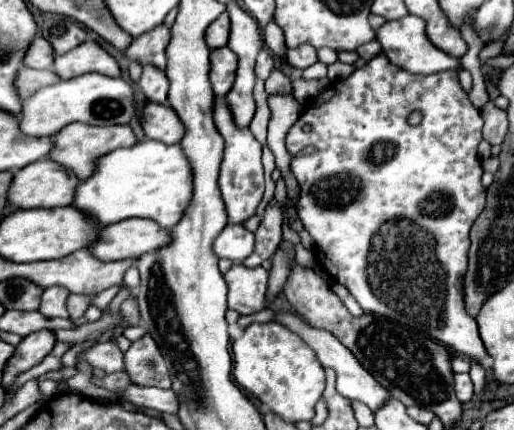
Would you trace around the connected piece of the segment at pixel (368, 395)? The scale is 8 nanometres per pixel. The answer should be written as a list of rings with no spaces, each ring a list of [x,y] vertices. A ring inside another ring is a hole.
[[[279,310],[279,312],[275,312],[275,320],[277,320],[279,324],[287,326],[291,332],[299,334],[299,336],[317,352],[319,362],[321,362],[325,368],[333,368],[333,370],[337,372],[337,390],[339,390],[339,394],[343,394],[345,398],[351,398],[351,400],[359,400],[359,402],[367,404],[371,410],[377,410],[377,408],[383,406],[383,402],[389,398],[389,392],[387,392],[383,386],[379,386],[379,384],[375,382],[375,378],[373,378],[367,370],[363,370],[363,366],[357,362],[357,358],[355,358],[331,332],[309,326],[305,320],[301,320],[301,318],[299,318],[297,314],[293,314],[291,310]]]

